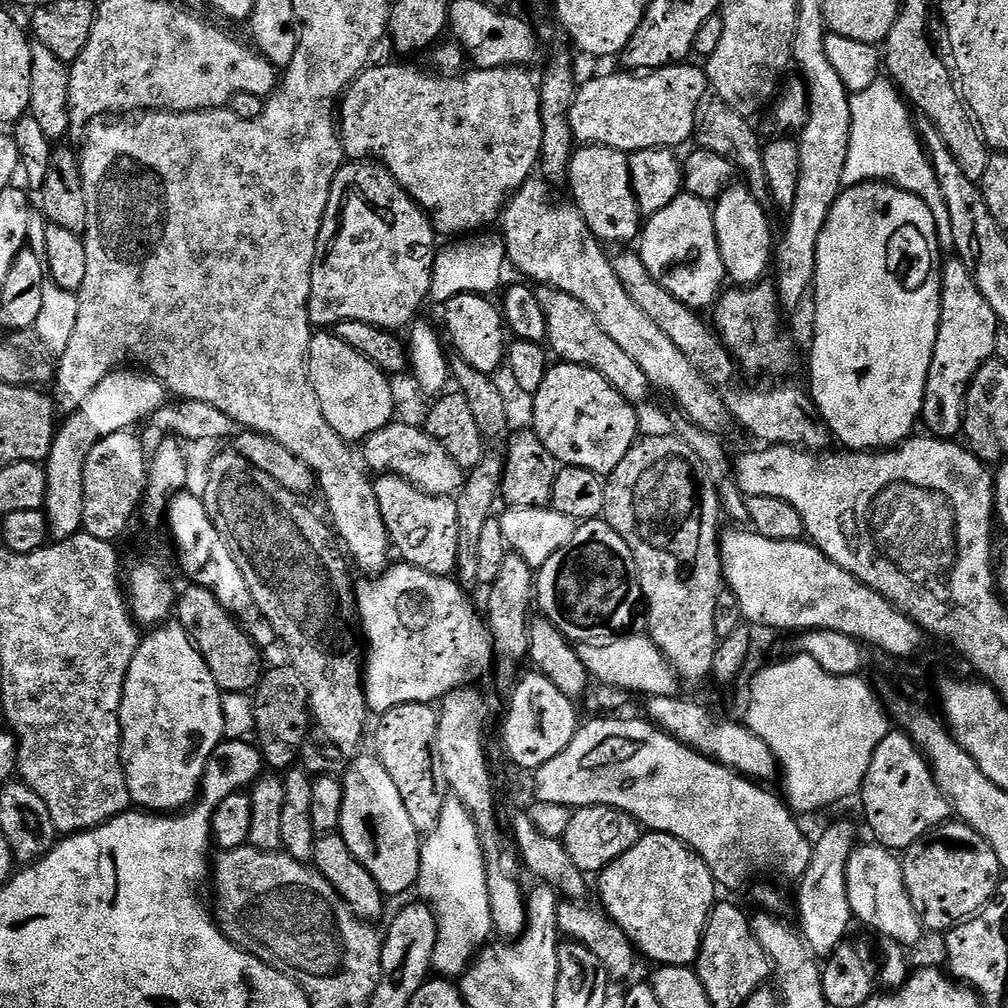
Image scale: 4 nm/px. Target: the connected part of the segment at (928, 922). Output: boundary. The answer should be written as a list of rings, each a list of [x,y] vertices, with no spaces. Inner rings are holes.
[[[945,822],[933,828],[903,853],[904,881],[910,902],[921,925],[932,932],[947,934],[957,924],[973,917],[997,895],[1002,879],[998,854],[970,825]]]

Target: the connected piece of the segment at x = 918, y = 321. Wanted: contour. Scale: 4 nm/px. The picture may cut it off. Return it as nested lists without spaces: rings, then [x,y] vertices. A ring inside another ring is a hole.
[[[865,182],[856,184],[852,188],[844,188],[839,198],[834,202],[834,206],[830,210],[830,218],[826,222],[826,226],[822,230],[822,234],[818,238],[818,250],[816,251],[816,279],[814,281],[814,296],[816,292],[816,329],[812,332],[812,361],[808,364],[808,372],[812,375],[812,388],[810,387],[810,395],[812,403],[816,405],[818,415],[824,419],[824,423],[828,425],[829,433],[833,437],[836,436],[841,440],[843,447],[848,450],[887,450],[903,444],[905,440],[913,435],[912,427],[918,424],[924,411],[924,391],[926,390],[926,378],[930,370],[930,362],[934,354],[934,342],[938,338],[938,326],[940,325],[940,277],[942,275],[942,245],[938,234],[936,233],[936,223],[934,222],[934,214],[930,210],[930,206],[926,206],[926,202],[922,198],[918,198],[909,192],[903,192],[894,184],[887,182]]]

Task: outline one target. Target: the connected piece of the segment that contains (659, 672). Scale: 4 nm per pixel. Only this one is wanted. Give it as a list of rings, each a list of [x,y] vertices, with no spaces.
[[[647,634],[614,636],[603,642],[584,642],[576,648],[576,653],[578,658],[582,658],[582,666],[586,666],[593,681],[600,680],[596,682],[609,688],[619,688],[625,694],[641,692],[644,698],[676,696],[682,687],[680,677]]]

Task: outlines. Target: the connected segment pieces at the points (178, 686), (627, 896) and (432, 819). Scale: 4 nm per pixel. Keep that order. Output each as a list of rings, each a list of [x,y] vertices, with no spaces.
[[[168,622],[163,626],[156,626],[152,632],[143,637],[134,654],[134,662],[130,662],[128,677],[124,683],[124,693],[122,694],[122,706],[120,707],[120,757],[124,763],[124,773],[126,774],[126,786],[132,795],[132,804],[144,810],[151,810],[156,814],[175,814],[191,805],[197,799],[200,791],[200,781],[204,779],[204,772],[214,754],[214,750],[224,740],[224,723],[222,722],[222,702],[224,697],[220,687],[214,682],[214,674],[210,674],[210,666],[202,658],[202,654],[193,644],[191,636],[186,629],[180,627],[179,623]]]
[[[649,831],[622,858],[614,858],[610,866],[599,873],[600,900],[603,911],[630,938],[632,947],[641,957],[649,956],[660,966],[673,964],[679,968],[695,965],[708,917],[717,903],[718,887],[706,862],[687,844],[669,833]]]
[[[403,704],[394,706],[389,712],[379,713],[376,724],[376,759],[386,766],[386,774],[390,774],[394,786],[398,786],[398,794],[402,794],[402,803],[406,805],[406,814],[410,814],[410,822],[414,822],[416,831],[427,834],[436,831],[438,818],[442,814],[442,806],[450,799],[446,774],[442,774],[442,762],[438,758],[438,722],[440,717],[432,704]]]

